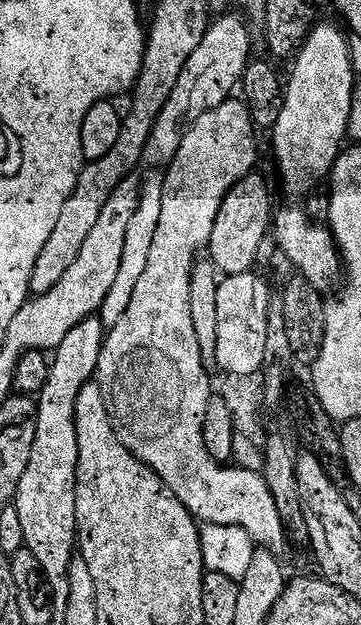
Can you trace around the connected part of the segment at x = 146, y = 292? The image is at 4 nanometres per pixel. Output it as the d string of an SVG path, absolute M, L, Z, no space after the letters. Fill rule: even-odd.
M234 97L227 100L223 105L219 105L219 109L211 109L207 113L203 113L203 117L199 117L199 121L195 121L195 125L191 125L187 137L183 137L183 145L179 145L179 153L175 153L172 163L169 164L163 175L165 180L163 185L163 210L159 216L159 230L155 233L155 242L151 245L151 257L147 260L147 270L143 272L143 277L139 277L139 282L135 285L135 294L131 297L131 305L127 305L127 313L123 313L123 317L119 317L119 325L108 328L105 343L99 353L99 365L97 366L95 382L103 393L103 401L107 405L107 413L113 426L113 432L117 435L117 440L135 458L146 463L165 482L167 489L171 489L171 493L175 493L175 497L179 497L179 501L183 501L183 505L190 511L194 519L202 524L210 523L211 525L241 527L253 538L254 544L260 545L266 551L281 553L285 543L287 544L285 526L279 517L279 509L275 509L275 497L271 497L271 489L267 485L264 474L261 471L249 471L245 467L216 463L207 453L207 445L203 441L203 417L207 417L207 405L215 397L215 391L213 391L212 385L209 384L210 368L205 364L203 357L199 353L199 341L195 338L195 325L191 322L191 273L193 272L193 265L198 256L209 246L211 229L215 229L215 217L219 217L219 209L223 205L227 193L243 177L254 174L256 167L253 166L257 163L257 143L253 140L253 133L255 133L255 126L252 117L249 115L249 108L240 98Z

